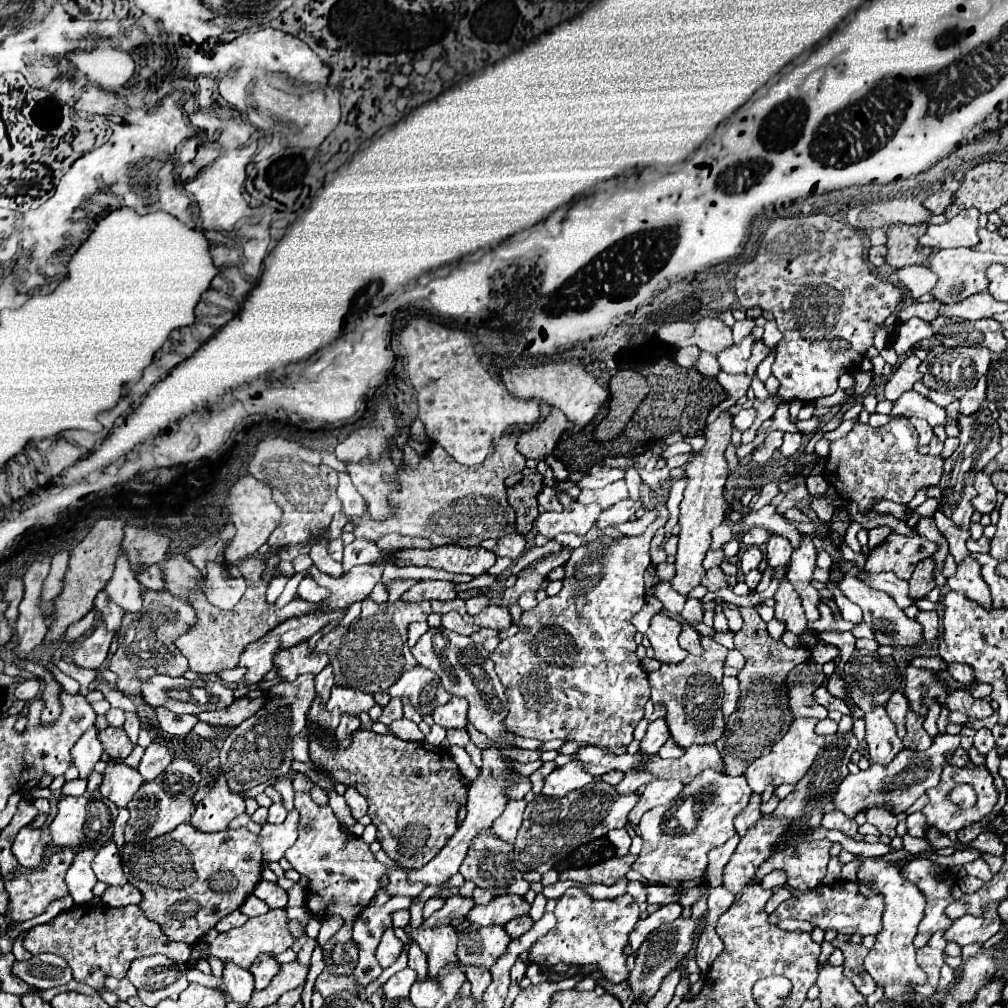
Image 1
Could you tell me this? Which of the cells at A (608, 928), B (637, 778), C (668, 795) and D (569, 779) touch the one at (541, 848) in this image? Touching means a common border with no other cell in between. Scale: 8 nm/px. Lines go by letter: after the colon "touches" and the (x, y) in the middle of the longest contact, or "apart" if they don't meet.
A: apart
B: touches (624, 793)
C: touches (632, 808)
D: touches (568, 792)

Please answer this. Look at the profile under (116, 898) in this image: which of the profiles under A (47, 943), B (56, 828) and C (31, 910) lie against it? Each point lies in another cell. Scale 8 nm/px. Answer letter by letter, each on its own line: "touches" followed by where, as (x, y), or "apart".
A: touches (120, 906)
B: apart
C: apart

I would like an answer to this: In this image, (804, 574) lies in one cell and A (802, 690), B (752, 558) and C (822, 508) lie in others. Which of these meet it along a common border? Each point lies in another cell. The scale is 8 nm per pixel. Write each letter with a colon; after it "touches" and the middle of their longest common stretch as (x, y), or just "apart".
A: apart
B: apart
C: apart

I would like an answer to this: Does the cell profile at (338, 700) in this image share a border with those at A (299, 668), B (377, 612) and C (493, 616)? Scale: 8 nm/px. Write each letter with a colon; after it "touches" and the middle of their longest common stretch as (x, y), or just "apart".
A: apart
B: touches (353, 688)
C: apart

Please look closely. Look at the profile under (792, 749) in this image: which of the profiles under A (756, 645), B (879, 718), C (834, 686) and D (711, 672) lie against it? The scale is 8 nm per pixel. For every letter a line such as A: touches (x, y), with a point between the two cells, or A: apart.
A: touches (771, 748)
B: apart
C: apart
D: apart

